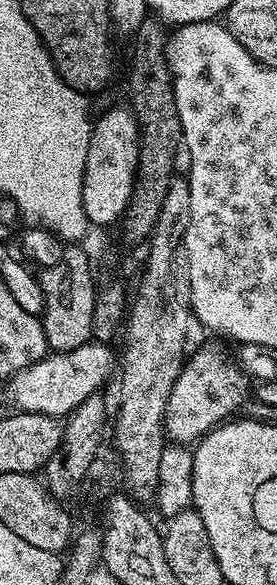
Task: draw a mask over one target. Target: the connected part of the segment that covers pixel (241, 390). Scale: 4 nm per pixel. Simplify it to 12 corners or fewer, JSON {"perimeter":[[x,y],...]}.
{"perimeter":[[216,347],[187,356],[164,429],[192,445],[250,399],[249,376]]}

